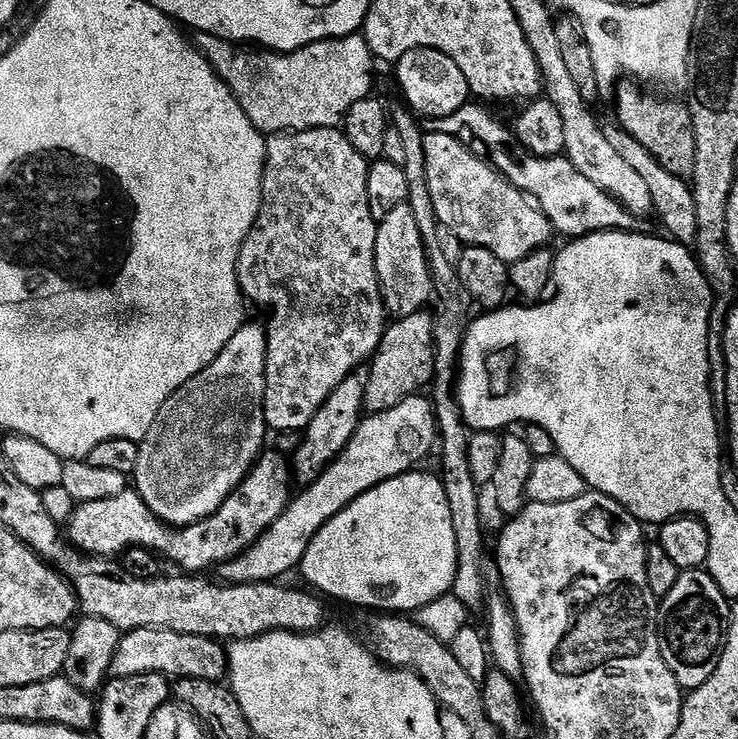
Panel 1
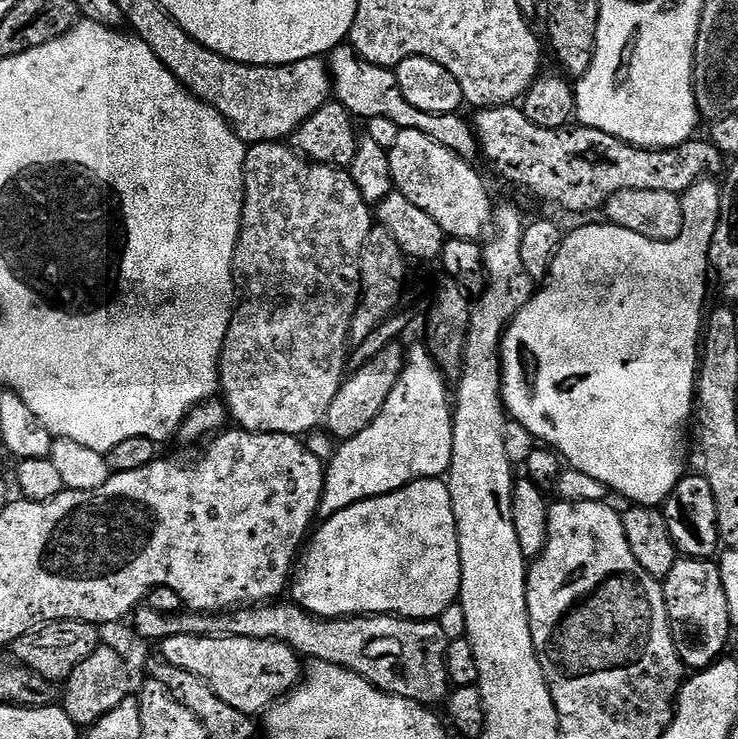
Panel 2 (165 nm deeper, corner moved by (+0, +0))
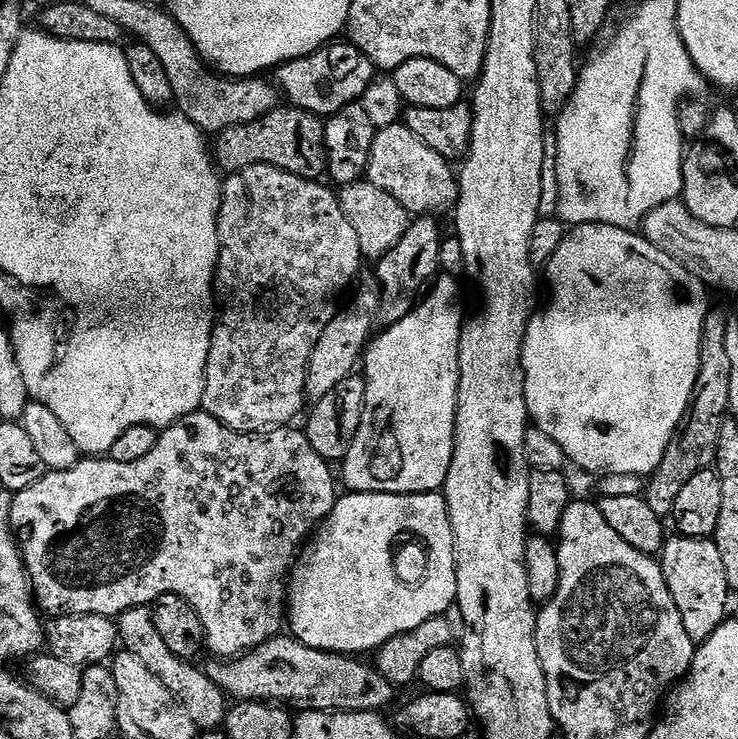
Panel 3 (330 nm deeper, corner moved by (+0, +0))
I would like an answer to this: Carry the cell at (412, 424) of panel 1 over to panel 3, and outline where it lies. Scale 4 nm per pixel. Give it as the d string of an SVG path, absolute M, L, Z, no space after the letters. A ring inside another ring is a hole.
M437 275L426 295L412 311L391 321L385 332L377 331L364 349L362 375L366 402L358 434L342 461L342 484L343 487L345 484L345 489L354 492L389 492L392 496L412 496L416 492L440 492L443 489L454 450L456 397L460 394L458 358L466 323L460 283L457 277Z

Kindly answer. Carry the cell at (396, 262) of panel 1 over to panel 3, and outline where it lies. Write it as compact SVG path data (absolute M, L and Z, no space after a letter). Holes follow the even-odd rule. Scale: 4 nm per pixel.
M375 275L363 276L359 277L355 288L357 287L356 308L364 316L347 316L344 310L337 311L330 326L326 326L326 330L322 330L322 338L318 338L318 346L314 346L314 354L310 354L306 386L304 387L304 395L309 401L315 402L326 398L326 394L330 394L330 390L334 390L334 386L338 386L338 382L342 382L357 371L364 349L368 347L374 335L374 329L377 327L377 325L375 326L376 320L368 315L371 312L379 313L381 311L380 283L376 281Z

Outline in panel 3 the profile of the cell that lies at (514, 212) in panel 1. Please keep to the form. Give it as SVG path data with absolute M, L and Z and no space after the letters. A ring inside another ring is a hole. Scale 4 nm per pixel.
M403 122L394 126L379 129L374 138L374 146L370 150L370 166L366 180L386 190L387 194L396 198L411 214L417 217L429 214L440 214L455 209L460 198L460 186L457 173L452 172L453 165L442 154L434 154L422 138L410 134Z

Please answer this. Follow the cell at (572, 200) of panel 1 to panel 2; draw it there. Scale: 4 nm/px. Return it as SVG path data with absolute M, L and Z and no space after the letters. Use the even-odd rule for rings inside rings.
M345 42L330 53L330 71L332 73L332 90L335 99L353 117L367 122L374 118L390 118L399 128L418 130L434 142L446 146L454 154L458 154L464 160L475 161L478 156L478 141L476 130L471 123L463 120L463 115L455 112L447 114L430 114L426 110L418 110L418 106L410 106L398 86L398 78L391 68L383 68L372 64L368 60L361 60L356 55L351 43ZM361 116L361 117L360 117Z

